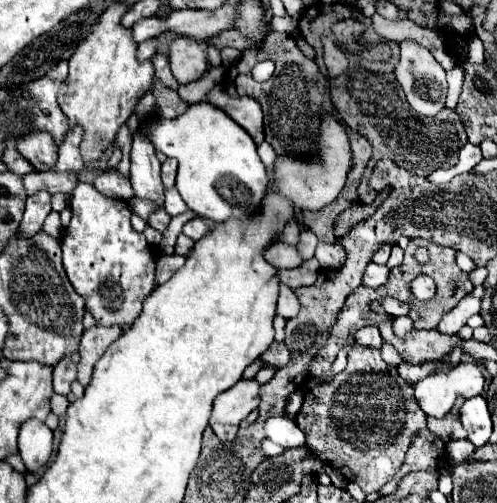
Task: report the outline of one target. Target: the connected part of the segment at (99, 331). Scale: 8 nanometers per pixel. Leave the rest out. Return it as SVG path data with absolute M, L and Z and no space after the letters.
M92 326L84 330L80 342L80 362L78 362L78 382L88 384L92 378L94 364L100 360L104 350L122 334L122 326Z

